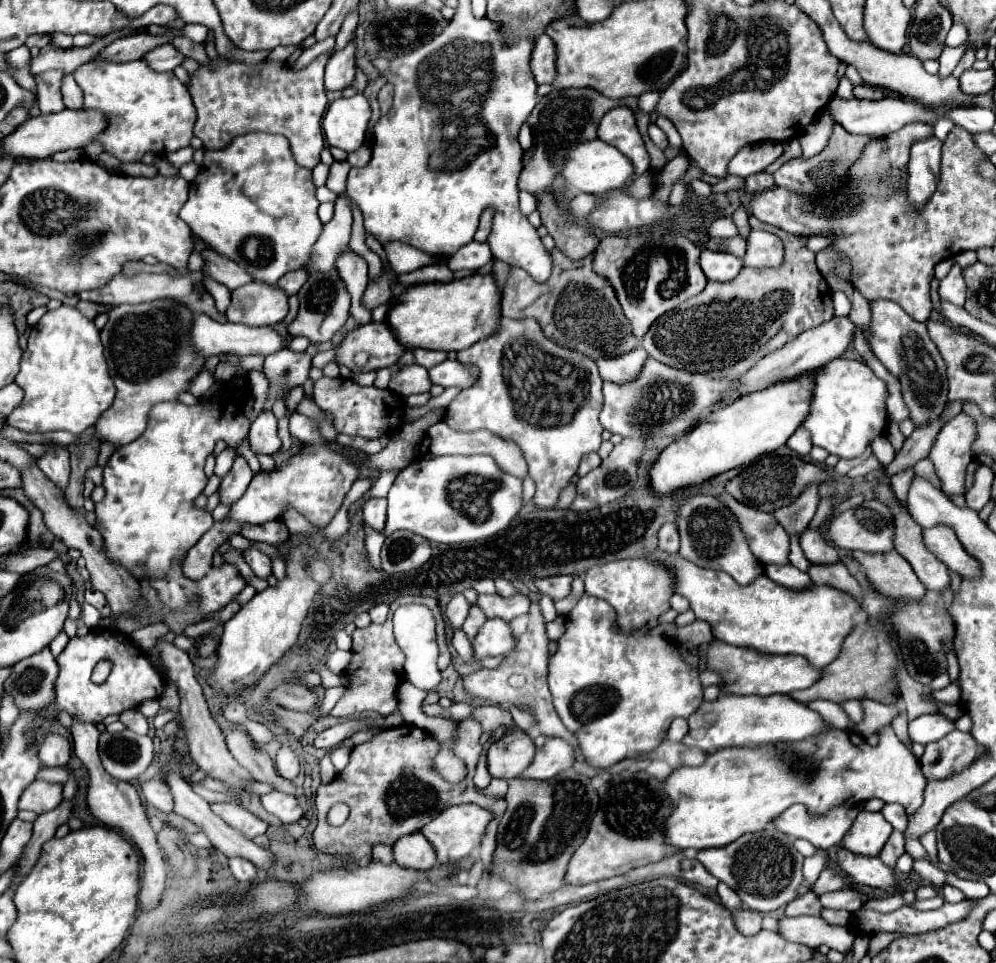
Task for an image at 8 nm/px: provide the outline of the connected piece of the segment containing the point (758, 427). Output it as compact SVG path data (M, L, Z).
M804 371L796 379L778 381L762 391L736 399L728 407L714 409L690 433L678 437L660 453L658 461L648 471L652 489L660 491L660 495L672 493L674 489L702 483L784 445L810 415L814 381L816 373Z

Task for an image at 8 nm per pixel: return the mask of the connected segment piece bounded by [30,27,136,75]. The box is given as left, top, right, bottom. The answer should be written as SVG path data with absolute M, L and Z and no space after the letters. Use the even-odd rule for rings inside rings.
M120 29L120 31L114 31L102 39L96 39L92 45L88 47L70 47L70 49L60 49L60 47L54 47L52 43L46 45L44 49L40 49L40 55L34 57L30 61L32 65L32 75L38 75L42 71L50 71L50 69L62 69L64 73L74 73L74 69L78 69L80 65L92 61L92 57L96 57L104 47L108 47L112 41L116 39L122 39L122 37L128 37L128 35L134 35L136 29Z

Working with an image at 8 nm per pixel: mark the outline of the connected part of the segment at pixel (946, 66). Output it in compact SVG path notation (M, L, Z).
M962 45L962 47L944 47L944 51L942 51L942 55L940 55L940 71L938 71L940 77L952 75L954 67L958 65L960 57L964 55L964 49L966 49L964 45Z

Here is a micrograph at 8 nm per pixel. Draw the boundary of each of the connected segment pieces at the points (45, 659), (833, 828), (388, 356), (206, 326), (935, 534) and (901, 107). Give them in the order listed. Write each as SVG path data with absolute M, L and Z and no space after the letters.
M42 649L40 653L30 655L30 657L26 657L20 663L14 665L12 675L4 683L4 689L16 699L20 711L24 711L24 709L40 709L40 713L44 713L44 709L52 707L56 677L58 677L58 663L52 657L50 649Z
M864 803L858 805L836 805L824 815L812 815L804 805L792 805L780 817L776 817L774 825L788 835L810 841L818 849L830 849L838 845L844 833L852 827L858 811L864 809Z
M368 323L354 329L338 347L338 363L350 371L378 371L392 367L406 353L406 347L394 337L388 323Z
M194 315L192 329L190 329L190 343L196 353L200 353L204 359L212 355L222 353L234 353L234 355L268 355L288 345L288 339L282 339L272 327L248 327L240 323L218 323L208 315Z
M934 525L930 529L922 529L922 541L930 553L934 553L948 569L956 571L960 577L976 577L980 573L978 563L964 551L952 527Z
M838 95L832 97L832 101L824 107L824 111L832 117L832 121L840 127L844 127L852 135L866 135L866 137L882 137L888 133L894 133L902 129L908 123L934 123L936 117L932 111L928 111L920 103L906 103L894 95L878 99L878 101L868 101L868 99L840 99Z

